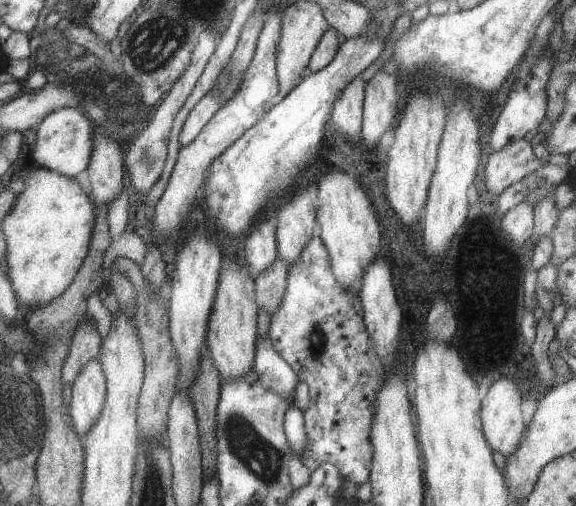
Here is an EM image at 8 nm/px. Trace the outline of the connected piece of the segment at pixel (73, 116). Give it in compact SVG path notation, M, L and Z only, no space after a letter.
M64 107L47 114L39 124L36 142L31 150L33 163L39 167L65 177L75 177L87 169L94 148L94 134L91 122L83 116L79 107Z

